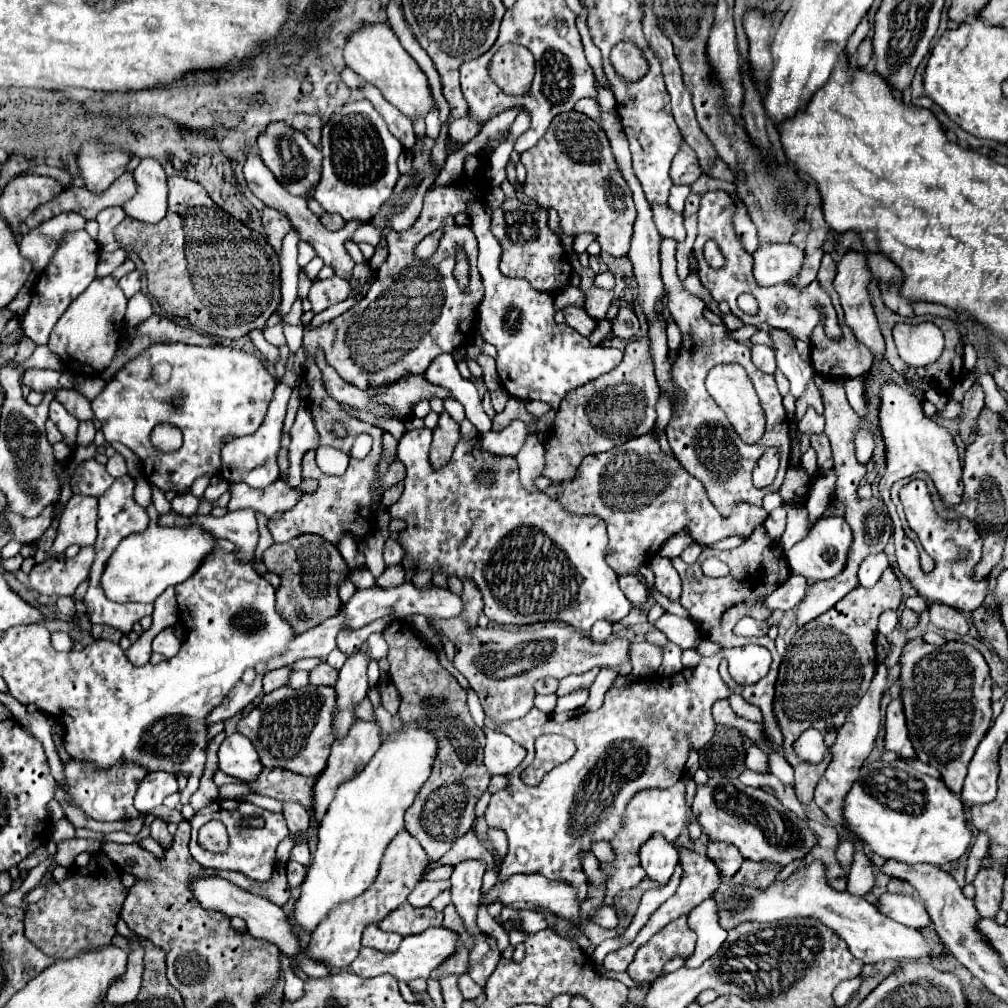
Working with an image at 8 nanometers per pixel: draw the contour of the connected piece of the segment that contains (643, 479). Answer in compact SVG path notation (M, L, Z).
M652 434L638 436L604 454L594 454L594 456L588 456L586 460L582 460L582 464L576 472L576 478L556 486L556 500L568 510L568 514L578 514L578 516L592 514L592 516L598 516L600 520L604 520L606 530L608 530L606 562L618 574L628 574L628 568L638 568L640 564L644 564L648 560L648 554L654 556L668 538L672 538L674 534L682 532L682 530L688 530L690 536L698 544L710 546L728 536L748 538L748 536L752 536L754 528L760 526L768 518L768 512L764 508L756 508L748 502L736 504L732 508L730 516L722 516L716 510L716 506L710 502L700 480L690 476L674 456L664 454Z

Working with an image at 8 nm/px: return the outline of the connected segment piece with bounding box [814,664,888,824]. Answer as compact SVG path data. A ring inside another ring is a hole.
M878 664L876 668L876 676L868 688L868 692L860 698L860 702L848 712L846 716L846 722L844 726L840 728L838 736L836 736L836 742L834 746L830 748L832 750L832 762L828 764L824 776L820 778L818 786L816 786L816 792L814 792L814 802L824 810L824 814L834 822L838 824L840 822L840 808L844 808L844 796L848 794L848 788L852 788L852 784L858 780L858 772L864 764L864 760L868 758L868 754L872 752L874 748L874 740L876 740L876 734L880 730L880 698L882 698L882 692L886 688L886 666L884 664Z

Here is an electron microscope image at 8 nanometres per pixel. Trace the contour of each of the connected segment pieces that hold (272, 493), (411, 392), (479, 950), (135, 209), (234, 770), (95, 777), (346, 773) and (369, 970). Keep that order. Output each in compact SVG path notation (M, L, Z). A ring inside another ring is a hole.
M276 480L266 488L250 488L248 484L240 482L240 484L232 484L230 492L232 498L228 510L252 508L262 512L266 518L272 518L278 512L286 512L294 508L294 504L304 494L300 488L290 488L284 480Z
M402 376L396 384L388 386L388 388L370 388L368 396L382 404L382 406L390 406L392 414L400 420L406 420L414 414L414 406L420 400L430 400L430 398L440 398L446 400L452 394L446 388L436 388L434 384L428 384L428 380L424 380L424 376Z
M466 860L454 866L452 872L452 902L458 910L458 914L462 916L464 924L468 926L468 932L474 936L476 944L474 950L470 952L470 964L472 962L480 962L482 956L490 950L488 938L478 930L476 926L476 908L478 908L478 900L480 900L480 888L482 888L482 876L486 870L486 862L482 860Z
M144 158L132 176L138 188L134 198L122 204L124 214L144 224L158 224L168 212L168 186L164 168L154 158Z
M238 732L226 736L226 740L220 744L218 758L220 758L220 770L226 772L228 776L240 778L242 782L252 782L262 772L256 748L246 736Z
M68 760L64 764L66 788L62 790L68 794L70 804L74 808L80 808L92 820L112 822L124 816L136 818L138 810L134 808L132 800L138 784L144 780L146 774L148 772L144 772L144 768L136 768L136 764L116 764L116 768L92 768L92 764L80 764L80 760Z
M376 718L372 720L360 720L348 730L348 736L336 740L332 744L332 752L330 752L330 758L328 758L328 766L326 770L316 778L316 784L314 784L314 814L312 814L312 824L310 824L310 830L306 832L306 840L312 838L312 830L318 826L320 818L324 816L324 812L328 810L328 804L332 802L332 796L336 794L336 788L350 780L352 776L356 776L364 764L368 764L368 760L376 754L376 750L380 748L382 744L382 734L380 734L380 726L376 724Z
M428 928L422 934L406 936L402 940L400 948L392 954L384 954L384 952L374 950L374 948L360 948L358 958L352 962L352 970L354 970L354 974L364 976L364 978L374 978L380 974L392 974L394 978L408 984L414 978L428 978L428 974L436 966L440 966L446 958L456 954L456 942L458 942L456 932L446 930L446 928Z

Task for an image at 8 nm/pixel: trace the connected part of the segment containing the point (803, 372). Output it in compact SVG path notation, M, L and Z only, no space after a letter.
M774 330L770 332L770 338L774 342L774 352L776 352L776 366L784 372L784 376L790 380L790 392L800 398L808 380L814 374L814 368L810 362L800 360L794 338L788 336L784 330Z

